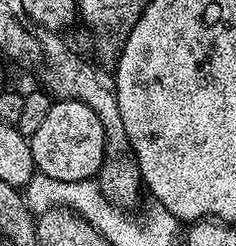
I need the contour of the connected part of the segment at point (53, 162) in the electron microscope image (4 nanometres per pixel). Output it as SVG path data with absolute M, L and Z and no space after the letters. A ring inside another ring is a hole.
M53 100L45 121L30 138L36 172L66 183L90 181L104 165L102 119L86 103Z

